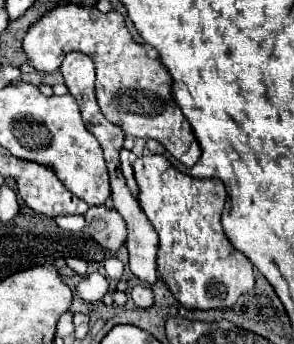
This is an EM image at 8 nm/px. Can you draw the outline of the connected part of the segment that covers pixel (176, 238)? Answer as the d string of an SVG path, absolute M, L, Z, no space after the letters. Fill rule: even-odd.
M163 155L139 157L133 169L139 185L139 205L159 237L157 271L161 281L187 309L233 307L243 293L253 289L255 271L251 261L225 239L221 227L225 185L219 179L197 179L181 173Z

